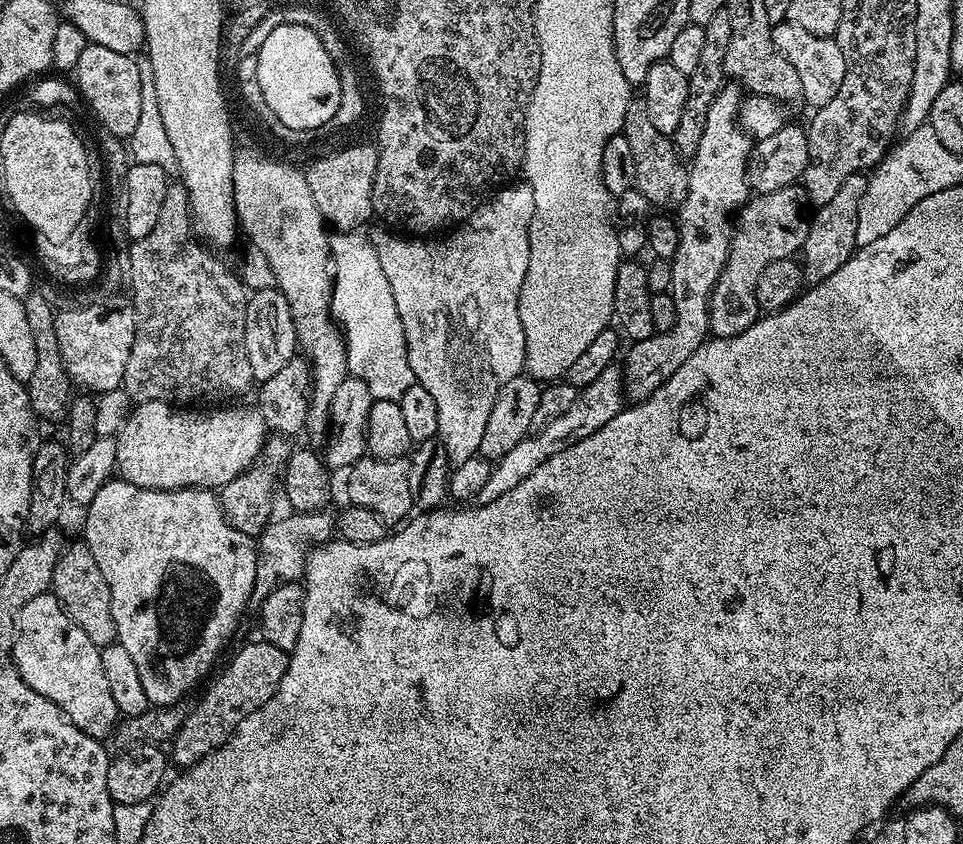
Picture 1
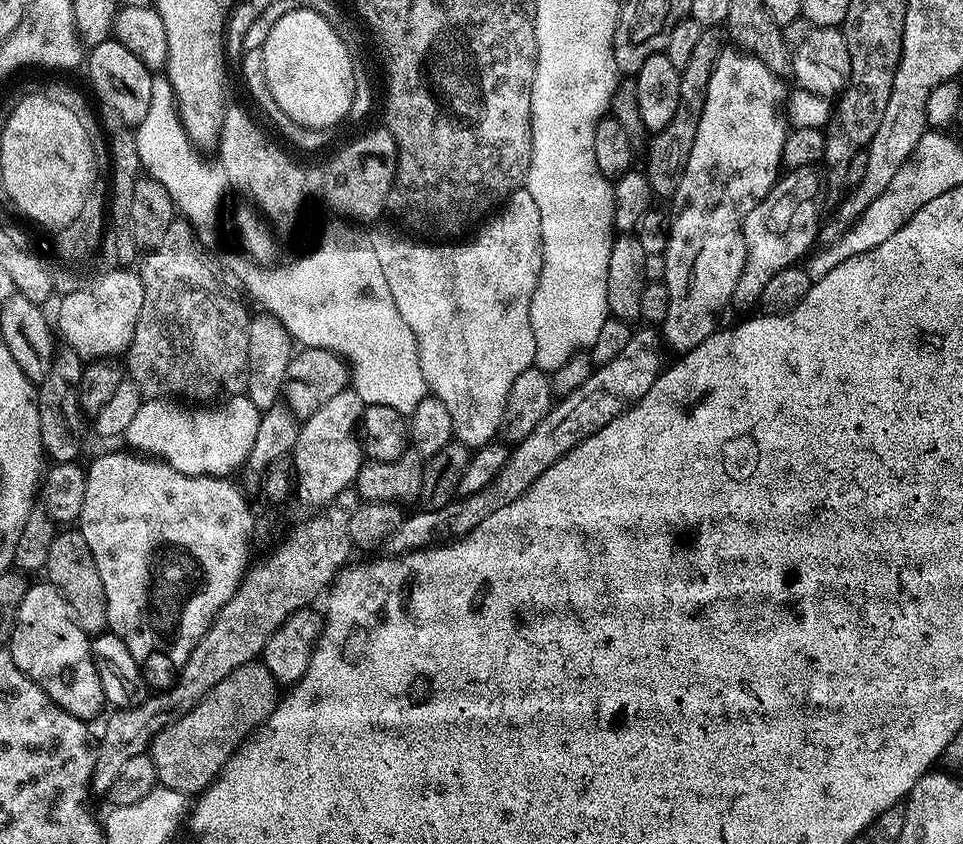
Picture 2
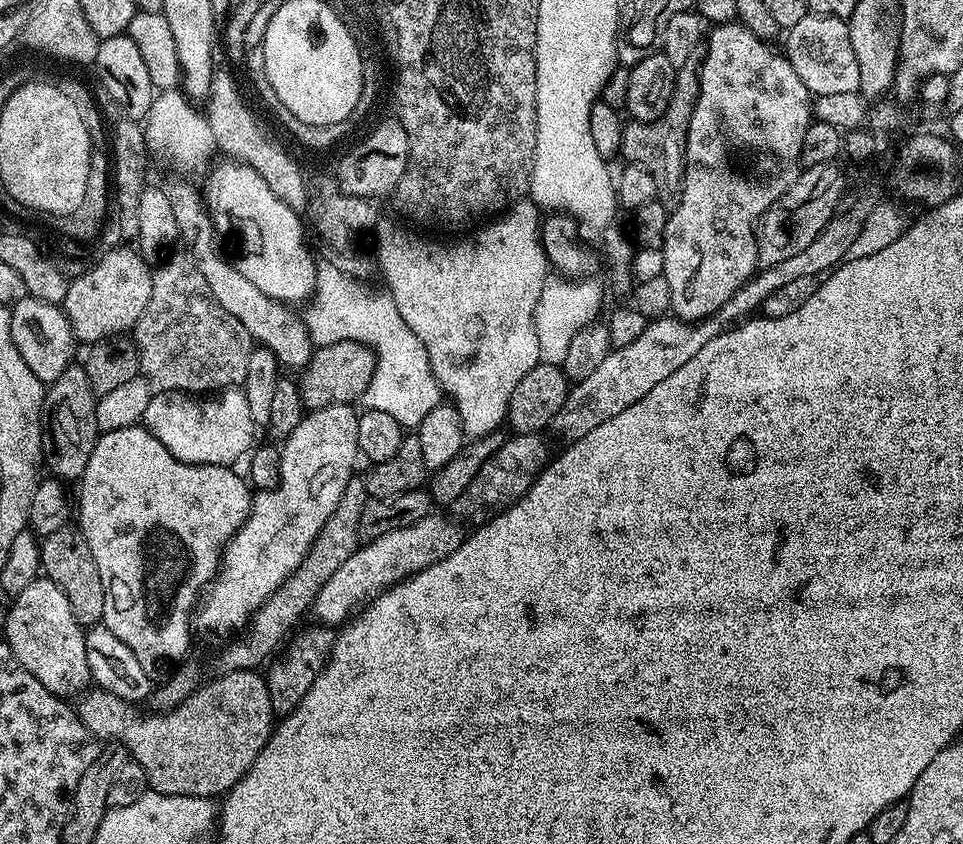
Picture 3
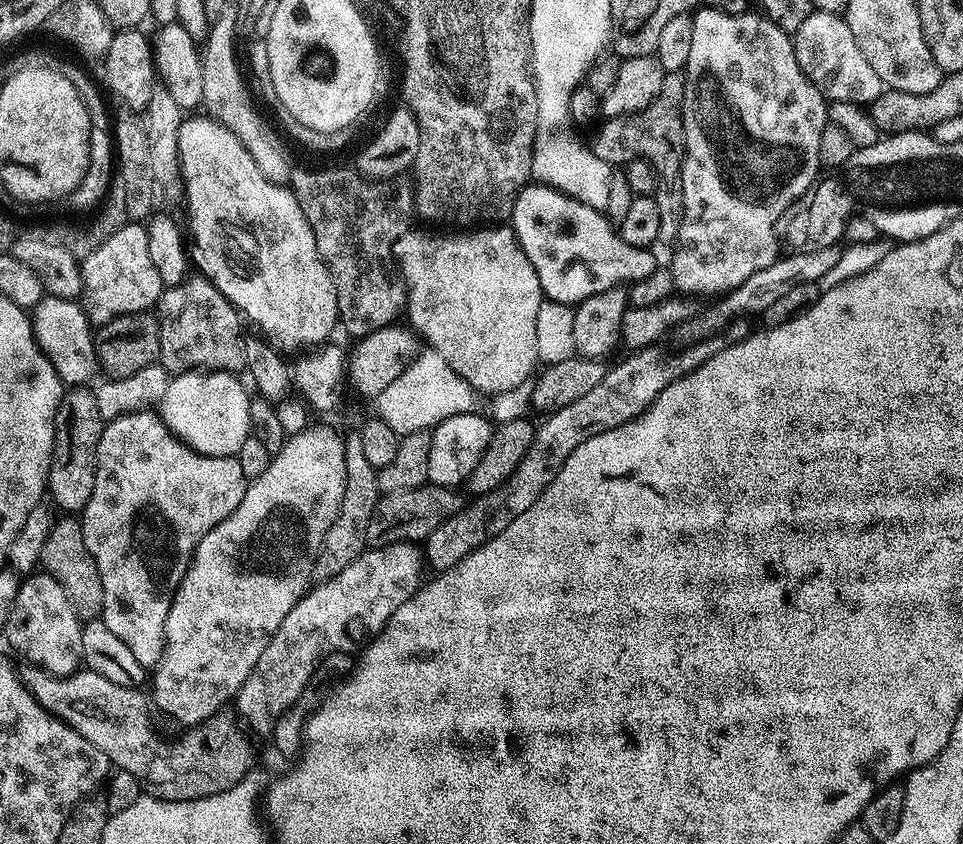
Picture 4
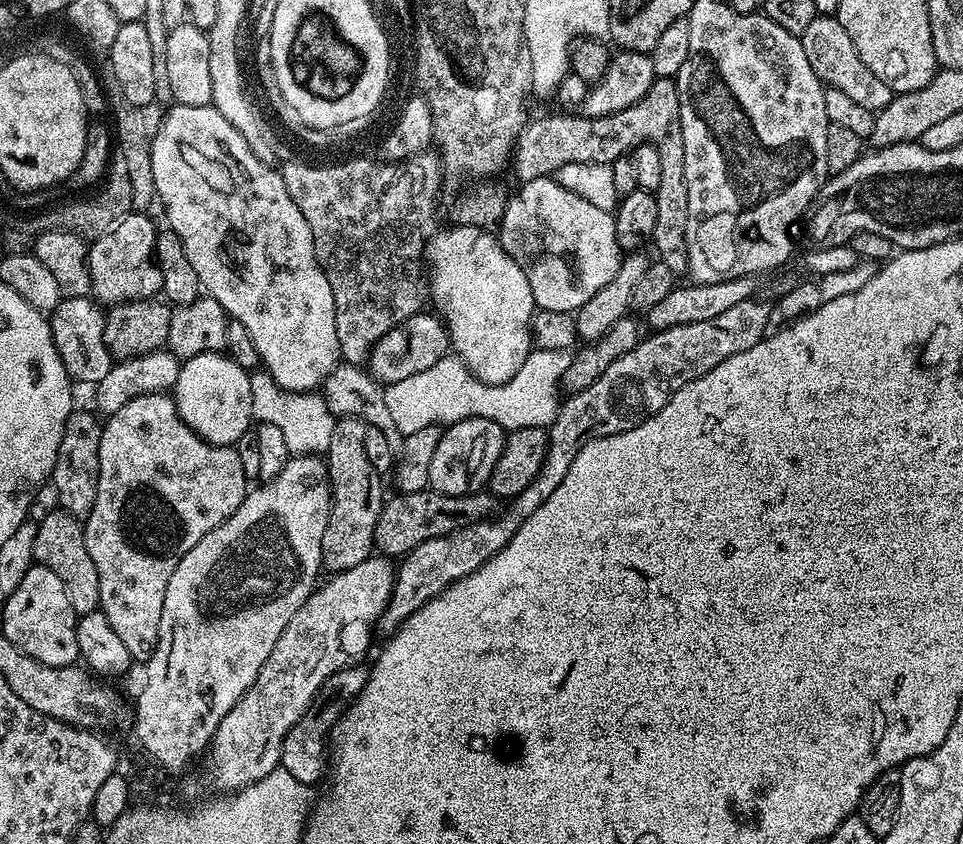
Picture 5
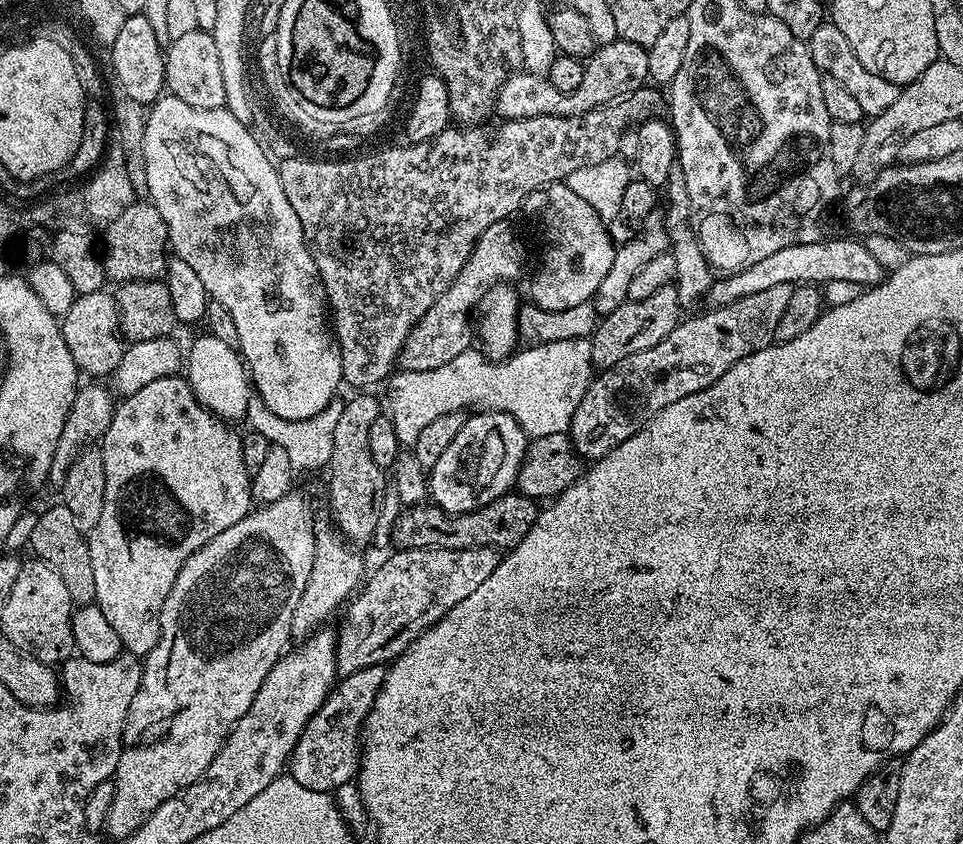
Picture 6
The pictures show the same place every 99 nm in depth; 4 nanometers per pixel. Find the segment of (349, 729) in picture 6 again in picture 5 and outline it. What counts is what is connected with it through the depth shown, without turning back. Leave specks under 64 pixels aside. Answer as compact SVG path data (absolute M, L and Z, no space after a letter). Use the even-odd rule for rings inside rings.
M360 666L352 667L356 668L337 667L336 673L321 683L325 683L324 685L319 685L316 697L312 699L306 714L302 714L299 722L286 734L286 742L282 742L280 767L290 770L290 774L294 774L298 782L315 786L323 776L325 779L326 769L330 764L326 755L326 749L330 744L329 733L336 727L337 720L344 715L344 709L359 696L365 682L368 681L368 672L365 669L360 669Z

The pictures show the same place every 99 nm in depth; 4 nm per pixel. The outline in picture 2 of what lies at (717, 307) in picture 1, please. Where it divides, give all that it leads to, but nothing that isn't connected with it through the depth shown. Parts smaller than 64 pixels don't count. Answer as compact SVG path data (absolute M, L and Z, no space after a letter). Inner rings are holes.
M812 168L785 171L770 194L763 196L754 210L744 216L746 262L742 266L742 278L738 278L738 286L732 292L735 307L755 309L766 284L783 268L793 267L813 251L812 243L817 243L822 227L820 180L814 173Z

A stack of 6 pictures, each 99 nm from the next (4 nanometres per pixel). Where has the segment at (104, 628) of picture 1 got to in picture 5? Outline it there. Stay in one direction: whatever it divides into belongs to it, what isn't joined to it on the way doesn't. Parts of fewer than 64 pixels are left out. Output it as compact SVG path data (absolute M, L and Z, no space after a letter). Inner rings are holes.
M63 510L55 511L46 513L36 524L36 537L34 538L34 554L32 555L32 559L35 563L54 570L54 574L58 574L58 578L62 581L62 586L66 590L66 598L70 598L70 606L74 606L77 617L82 617L97 611L100 606L98 566L94 566L94 558L90 558L90 550L86 550L83 523L77 517L70 515L69 512Z

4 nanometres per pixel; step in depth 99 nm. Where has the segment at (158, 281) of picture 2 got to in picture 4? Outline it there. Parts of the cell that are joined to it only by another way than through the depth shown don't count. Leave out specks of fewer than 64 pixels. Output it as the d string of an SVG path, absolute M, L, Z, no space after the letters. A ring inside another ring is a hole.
M192 274L180 284L165 287L154 312L160 321L158 360L170 374L197 370L233 374L245 371L246 332L240 329L241 313L203 276Z

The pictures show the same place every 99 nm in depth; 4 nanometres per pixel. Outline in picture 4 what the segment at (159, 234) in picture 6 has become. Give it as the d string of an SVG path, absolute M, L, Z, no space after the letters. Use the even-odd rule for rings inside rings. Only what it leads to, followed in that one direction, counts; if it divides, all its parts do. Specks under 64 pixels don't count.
M127 223L118 230L118 234L106 238L94 254L90 254L80 266L82 286L79 299L84 313L93 326L99 326L118 318L122 314L134 314L155 309L165 290L154 262L150 262L148 230L143 223Z

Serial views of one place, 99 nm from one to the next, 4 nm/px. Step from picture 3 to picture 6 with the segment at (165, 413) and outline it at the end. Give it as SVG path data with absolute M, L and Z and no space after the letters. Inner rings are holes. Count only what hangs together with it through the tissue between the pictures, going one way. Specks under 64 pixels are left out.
M219 334L200 336L186 348L186 379L197 402L212 415L225 422L240 422L245 419L247 407L254 395L254 385L239 351L226 346Z

